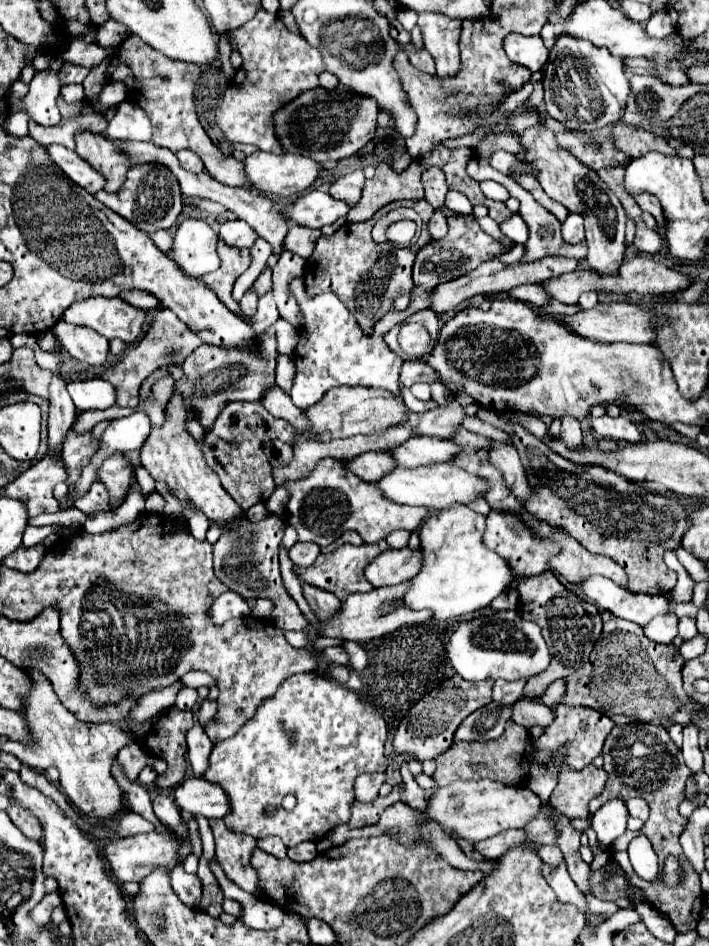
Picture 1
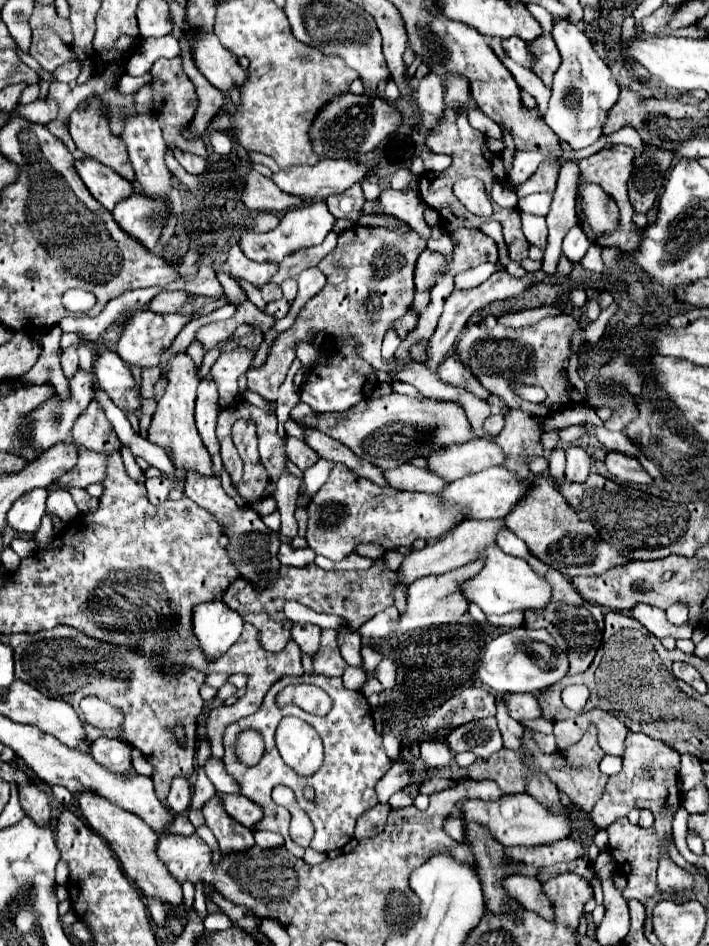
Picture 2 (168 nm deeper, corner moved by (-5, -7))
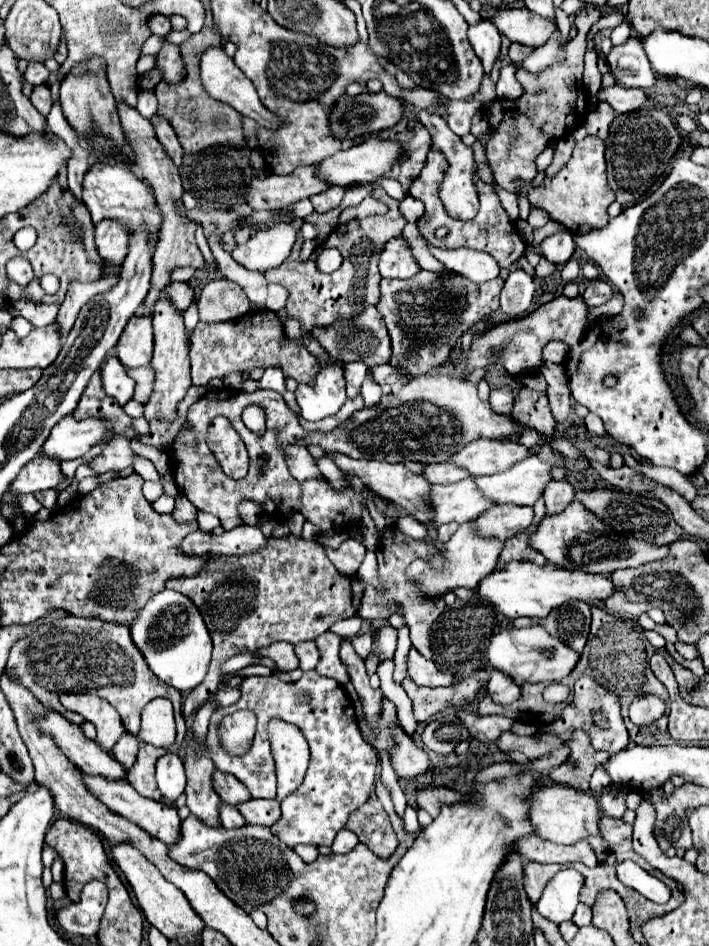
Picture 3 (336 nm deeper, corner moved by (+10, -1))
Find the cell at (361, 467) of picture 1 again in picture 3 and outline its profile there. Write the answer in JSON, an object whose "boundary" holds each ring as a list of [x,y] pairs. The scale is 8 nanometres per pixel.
{"boundary":[[[443,462],[443,464],[427,464],[423,476],[431,484],[451,484],[469,478],[471,474],[465,472],[465,468],[457,468],[453,462]]]}

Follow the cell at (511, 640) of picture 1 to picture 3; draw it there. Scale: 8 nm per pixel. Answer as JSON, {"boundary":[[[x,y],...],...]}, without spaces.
{"boundary":[[[541,626],[531,628],[505,628],[497,636],[493,636],[487,648],[487,664],[495,670],[509,674],[517,684],[525,682],[561,682],[565,676],[571,674],[579,660],[579,652],[565,646],[561,640],[549,636]]]}

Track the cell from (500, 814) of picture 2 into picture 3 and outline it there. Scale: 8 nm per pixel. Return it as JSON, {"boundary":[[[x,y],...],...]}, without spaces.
{"boundary":[[[551,784],[533,794],[531,808],[533,808],[531,822],[535,824],[537,834],[545,840],[551,840],[557,844],[577,844],[579,840],[585,840],[589,836],[599,836],[597,822],[603,818],[603,812],[599,808],[597,798],[589,792],[579,792],[571,786]]]}

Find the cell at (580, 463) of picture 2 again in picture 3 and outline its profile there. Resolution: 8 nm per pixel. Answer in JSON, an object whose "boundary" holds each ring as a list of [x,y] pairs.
{"boundary":[[[551,480],[543,492],[547,514],[563,512],[573,500],[573,486],[567,480]]]}

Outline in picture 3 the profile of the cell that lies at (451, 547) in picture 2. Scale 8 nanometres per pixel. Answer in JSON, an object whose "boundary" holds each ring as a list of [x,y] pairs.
{"boundary":[[[497,504],[489,512],[473,520],[473,526],[485,534],[499,540],[507,540],[519,532],[525,532],[533,522],[533,506],[515,506],[515,504]]]}

